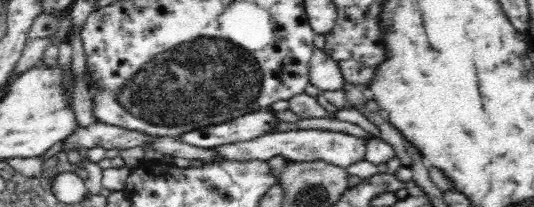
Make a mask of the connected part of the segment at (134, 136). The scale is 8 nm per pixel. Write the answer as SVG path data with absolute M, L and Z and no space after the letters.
M97 122L85 129L78 127L71 136L64 140L64 150L103 147L106 150L115 148L120 151L136 146L145 150L152 145L155 137L138 130L127 130L119 126Z

